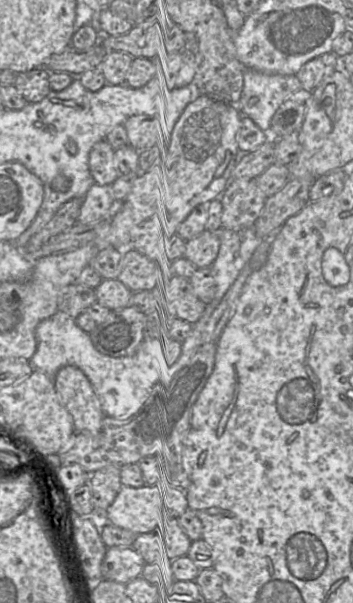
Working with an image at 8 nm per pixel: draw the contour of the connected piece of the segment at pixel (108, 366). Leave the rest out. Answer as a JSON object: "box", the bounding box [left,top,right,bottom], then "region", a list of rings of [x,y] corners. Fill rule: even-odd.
{"box":[29,311,201,419],"region":[[[61,311],[41,321],[36,327],[35,336],[37,350],[29,360],[32,367],[52,376],[65,366],[80,369],[90,381],[104,415],[116,419],[126,419],[135,414],[153,388],[170,383],[201,346],[200,332],[197,326],[192,326],[190,335],[181,343],[180,357],[172,364],[167,363],[162,345],[155,338],[144,339],[131,356],[112,357],[100,353],[92,344],[89,333],[83,331],[74,318]]]}

